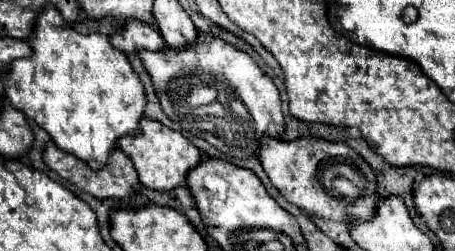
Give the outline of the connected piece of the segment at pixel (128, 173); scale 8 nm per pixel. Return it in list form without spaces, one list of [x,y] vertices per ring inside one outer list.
[[[52,141],[46,143],[46,149],[44,149],[44,155],[42,155],[42,157],[44,157],[44,163],[46,163],[52,171],[56,171],[62,179],[74,183],[78,189],[82,189],[82,191],[94,195],[96,199],[108,199],[108,197],[112,197],[112,199],[128,201],[130,195],[138,189],[138,183],[140,183],[140,181],[138,181],[138,173],[136,173],[136,169],[134,169],[130,157],[124,155],[122,149],[114,149],[114,151],[110,153],[110,157],[108,157],[108,163],[106,163],[102,169],[98,169],[98,171],[92,171],[92,169],[90,169],[84,161],[80,161],[78,157],[74,157],[74,155],[70,155],[70,153],[64,153],[64,151],[58,149]]]

